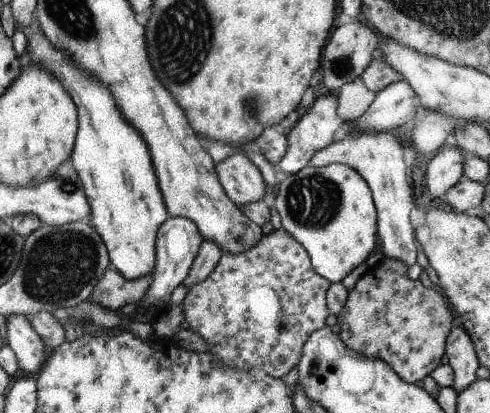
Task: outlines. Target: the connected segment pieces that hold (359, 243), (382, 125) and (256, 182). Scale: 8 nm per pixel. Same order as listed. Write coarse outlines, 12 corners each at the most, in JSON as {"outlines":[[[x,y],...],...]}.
{"outlines":[[[351,166],[289,175],[272,199],[312,266],[340,282],[376,242]],[[406,79],[383,88],[357,127],[392,131],[422,106]],[[244,153],[216,163],[236,206],[267,198],[260,169]]]}

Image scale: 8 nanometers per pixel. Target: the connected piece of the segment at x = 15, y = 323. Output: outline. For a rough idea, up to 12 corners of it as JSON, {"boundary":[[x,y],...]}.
{"boundary":[[23,314],[5,318],[7,344],[24,376],[36,377],[48,350]]}

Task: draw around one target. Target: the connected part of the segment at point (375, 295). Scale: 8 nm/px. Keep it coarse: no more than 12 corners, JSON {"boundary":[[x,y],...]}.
{"boundary":[[377,255],[337,314],[344,346],[407,383],[441,365],[452,308]]}

